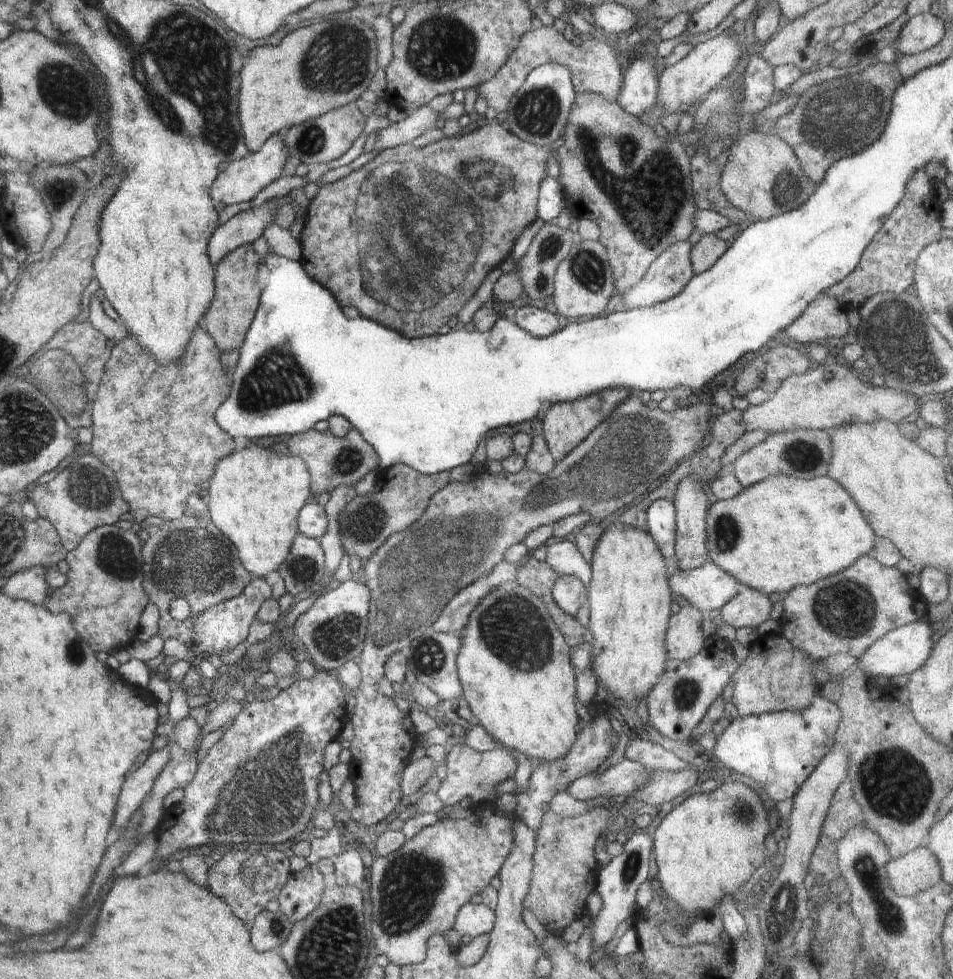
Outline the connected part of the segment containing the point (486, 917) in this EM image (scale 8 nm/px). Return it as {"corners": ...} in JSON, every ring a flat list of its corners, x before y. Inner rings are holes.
{"corners":[[464,904,456,914,453,930,463,936,478,937,479,935,488,935,495,924,495,913,481,904]]}

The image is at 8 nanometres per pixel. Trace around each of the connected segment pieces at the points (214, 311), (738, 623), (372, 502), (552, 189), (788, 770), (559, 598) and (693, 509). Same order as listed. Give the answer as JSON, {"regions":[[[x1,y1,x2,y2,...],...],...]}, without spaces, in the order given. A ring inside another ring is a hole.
{"regions":[[[244,244,226,254,215,266,214,300,203,316,202,325,221,353,241,346,258,310,260,286,256,286,255,274,259,272,259,262,253,244]],[[739,586,739,592,721,610,721,620,735,629,757,629,771,617,773,604,768,596,747,586]],[[402,464,380,470,374,490,366,496,354,497,338,516,338,532,346,556,355,556,366,563,389,537,416,523,426,511,430,498,449,483,446,471,424,475]],[[545,177,539,187,537,219,544,223,553,223,564,208,565,197,560,182]],[[819,693,804,711,742,717,740,722,730,724,717,738,713,749,715,762,727,770,756,780,766,790,771,802,795,798,808,776,833,746,841,711,838,702,830,702]],[[560,575,554,584,553,598,563,612,575,617,578,610,586,605,587,590,575,575]],[[692,476,684,478,682,482,678,484,673,506,676,524,674,556,676,556,676,564,678,564,678,568,675,570,690,573,692,570,697,570,710,560,706,547,708,500,703,491,702,484]]]}

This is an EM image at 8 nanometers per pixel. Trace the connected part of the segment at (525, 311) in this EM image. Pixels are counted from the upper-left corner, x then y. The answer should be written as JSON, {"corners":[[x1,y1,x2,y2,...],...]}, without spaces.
{"corners":[[524,306,518,308,514,323,526,333,536,337,548,337,561,327,561,317,546,310]]}

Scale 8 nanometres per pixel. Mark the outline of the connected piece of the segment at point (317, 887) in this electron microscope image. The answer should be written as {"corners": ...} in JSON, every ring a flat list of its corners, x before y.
{"corners":[[307,865,301,871,291,871,290,877,277,896,279,910,290,922,298,922,306,918,322,902,324,892,324,875,317,867]]}

